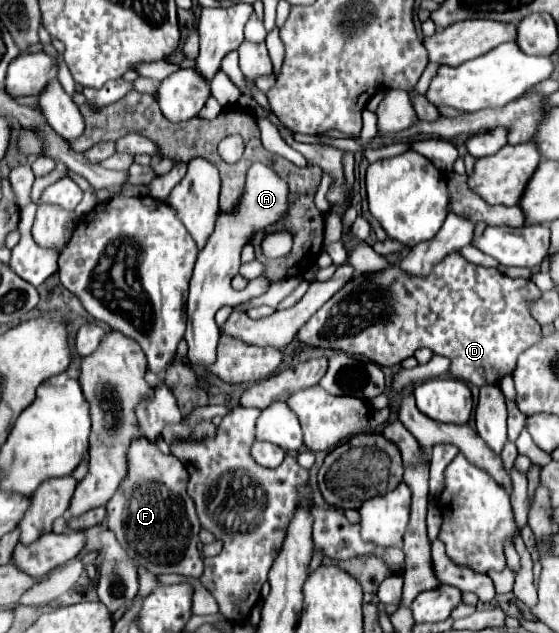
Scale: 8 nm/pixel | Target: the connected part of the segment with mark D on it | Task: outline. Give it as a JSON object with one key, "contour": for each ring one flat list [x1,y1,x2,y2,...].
{"contour":[[449,253,447,257,443,257,443,261,439,261,431,273,427,277,415,277,415,275,409,275,409,273,403,273,393,261,389,263,389,269,383,269,381,273,355,273,351,281,347,281,297,333,299,341,307,343,307,345,313,345,313,347,327,347,327,349,341,349,345,353,361,353,361,355,367,355,369,359,375,359,375,363,379,363,381,367,395,367,399,365,403,359,411,357,417,349,421,347,429,347,433,353,437,355,443,355,447,359,451,359,451,375,461,379,461,381,471,381,473,385,485,385,485,383,499,383,505,375,513,373,515,369,515,363,517,363,517,357,529,349,531,345,535,345,539,339,541,339,541,325,531,317,529,309,527,309,527,301,531,301,531,287,537,287,531,279,523,279,523,277,517,277,517,279,511,279,511,277,505,277,501,275,497,269,485,269,485,267,477,267,469,261,465,261,459,253]]}

